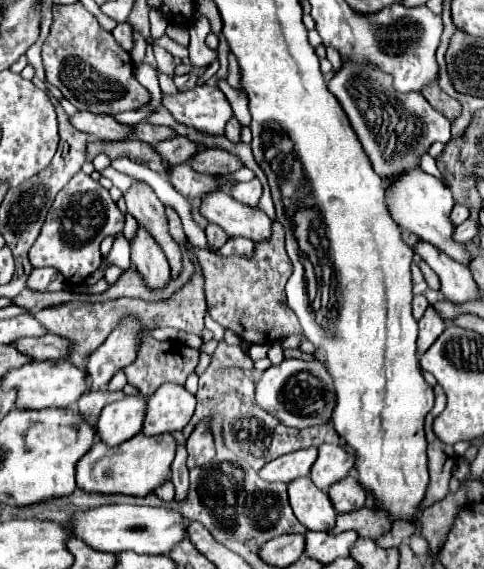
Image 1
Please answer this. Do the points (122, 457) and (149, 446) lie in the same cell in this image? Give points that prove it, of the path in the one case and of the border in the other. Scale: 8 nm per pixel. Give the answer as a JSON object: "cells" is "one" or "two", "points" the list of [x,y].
{"cells":"one","points":[[135,448]]}

